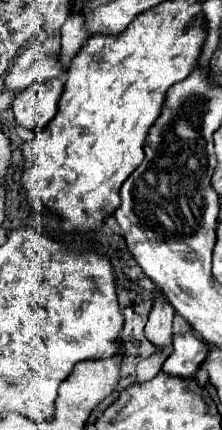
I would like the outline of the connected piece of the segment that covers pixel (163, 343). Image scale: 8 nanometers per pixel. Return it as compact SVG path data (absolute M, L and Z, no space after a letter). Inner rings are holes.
M165 299L153 301L153 309L145 325L145 337L159 351L173 343L173 317L175 317L175 309L169 305L169 301Z

